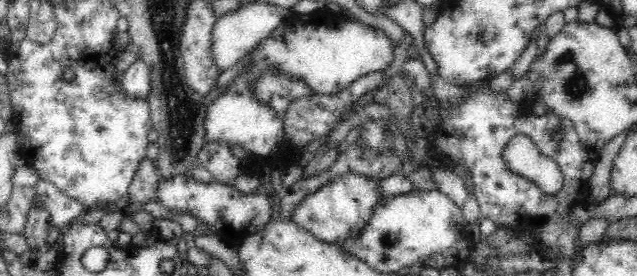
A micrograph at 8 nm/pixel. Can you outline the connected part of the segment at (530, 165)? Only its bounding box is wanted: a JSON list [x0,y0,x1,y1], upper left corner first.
[504,137,562,194]

